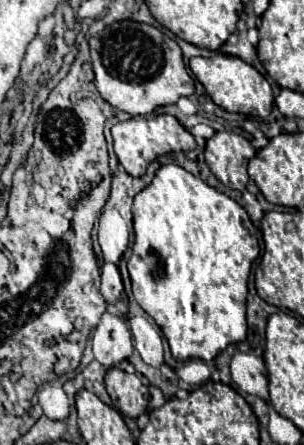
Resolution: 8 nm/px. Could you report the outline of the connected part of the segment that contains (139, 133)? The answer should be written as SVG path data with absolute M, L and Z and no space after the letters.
M158 114L158 116L152 116L152 118L138 116L138 118L130 118L126 122L118 122L112 128L112 138L114 138L114 152L120 160L120 164L134 178L142 176L146 172L148 164L156 156L162 156L162 154L168 154L168 152L178 152L178 150L188 152L188 150L196 148L194 136L170 114Z

